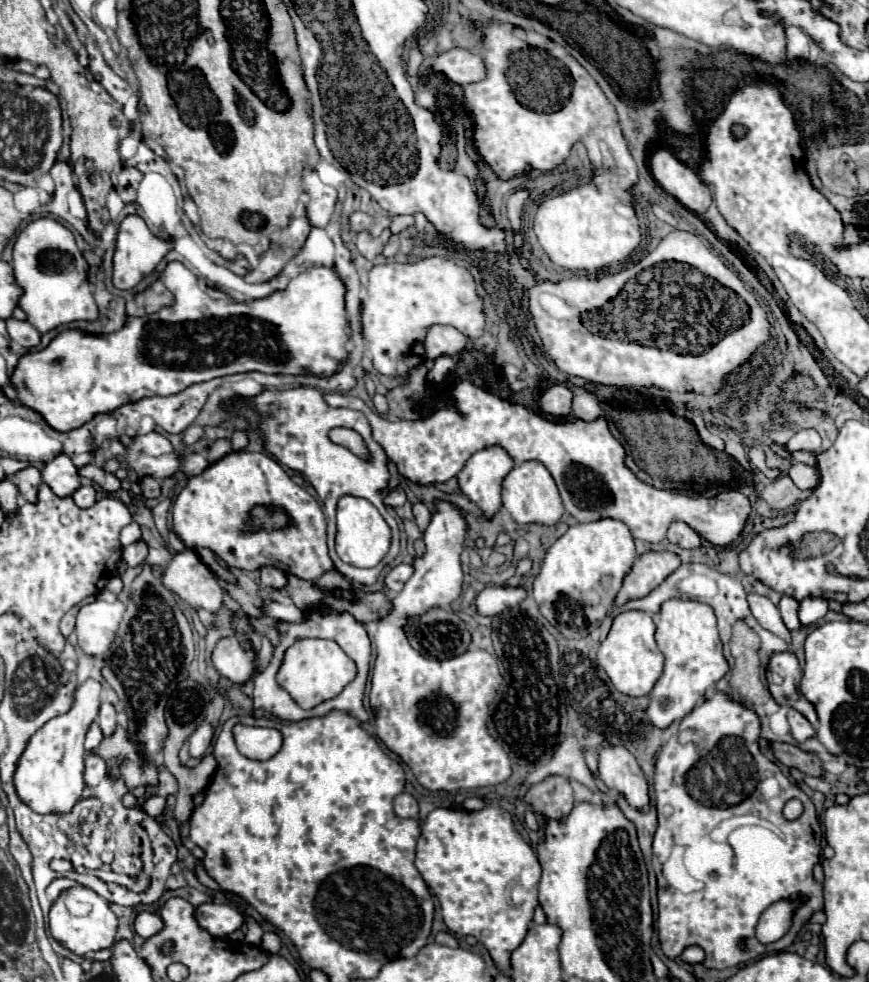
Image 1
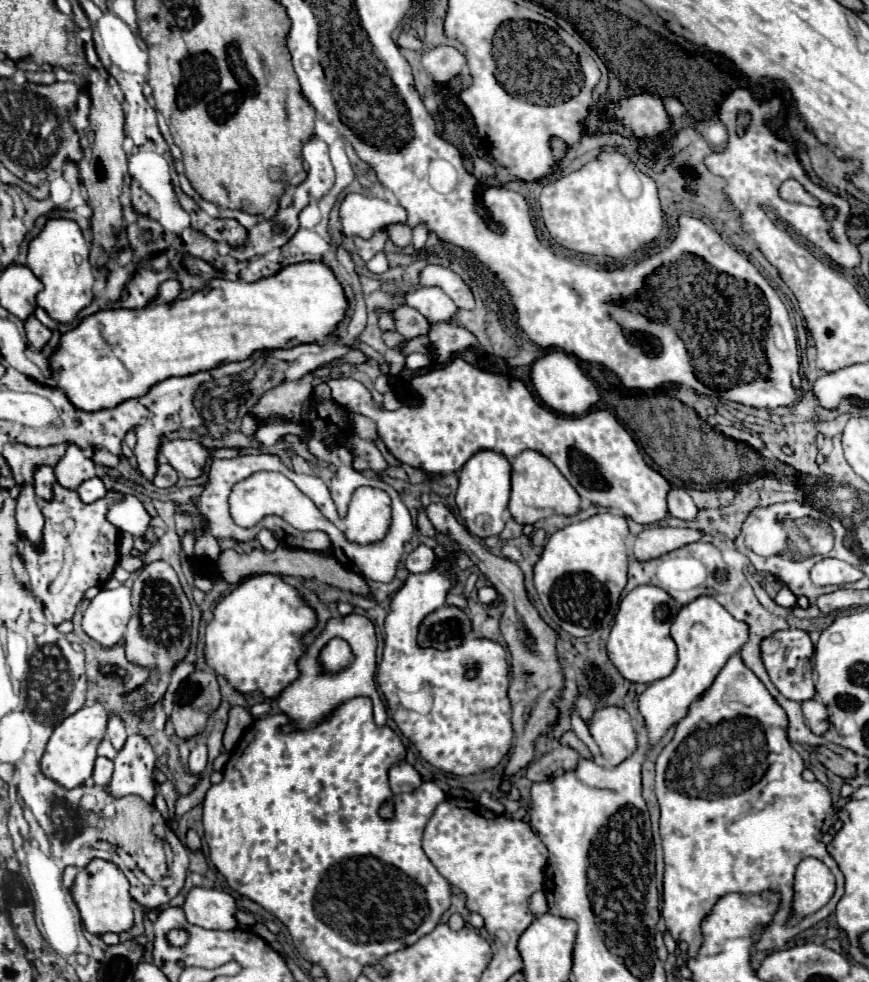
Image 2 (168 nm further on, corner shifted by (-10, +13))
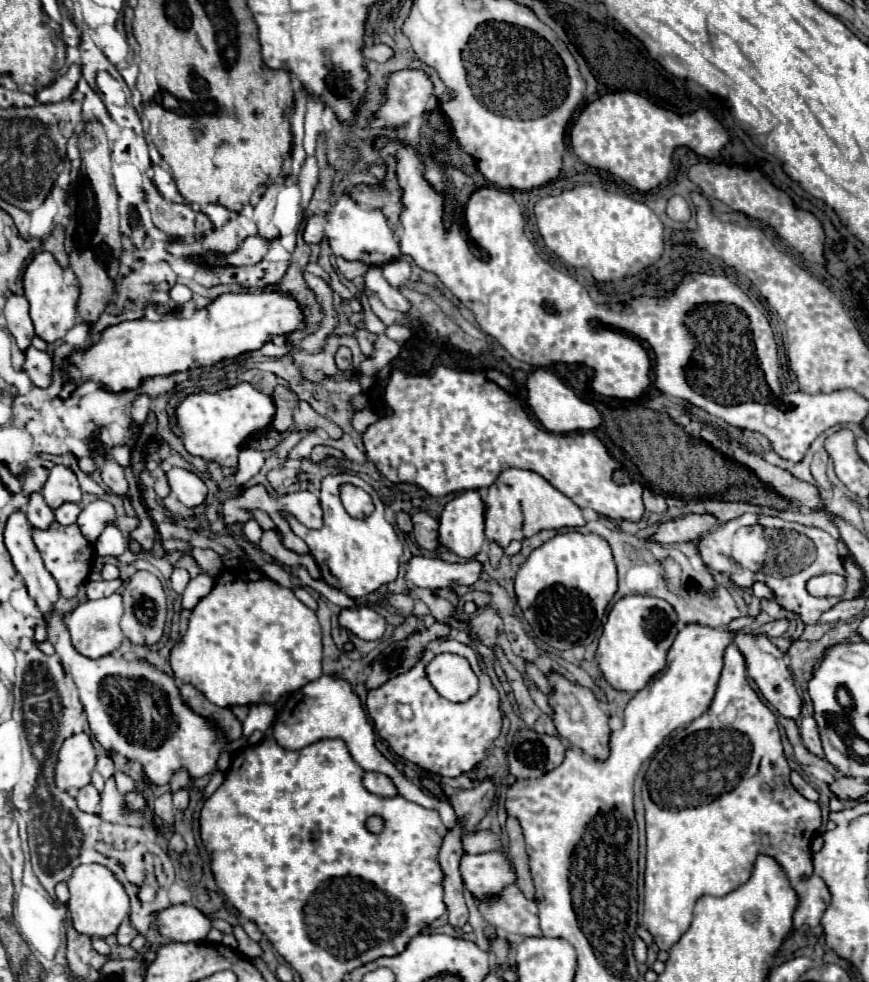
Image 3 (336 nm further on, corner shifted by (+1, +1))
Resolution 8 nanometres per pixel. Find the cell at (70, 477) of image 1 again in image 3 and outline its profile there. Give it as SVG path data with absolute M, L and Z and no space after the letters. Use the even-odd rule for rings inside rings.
M55 466L41 490L51 510L57 510L65 502L81 502L81 488L75 472L67 466Z

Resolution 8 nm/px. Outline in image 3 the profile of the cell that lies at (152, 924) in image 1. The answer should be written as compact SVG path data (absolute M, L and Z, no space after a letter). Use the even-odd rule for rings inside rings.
M123 920L121 922L121 926L119 926L119 930L117 930L117 940L119 940L119 944L131 944L131 940L137 936L137 930L131 926L131 922L129 920Z

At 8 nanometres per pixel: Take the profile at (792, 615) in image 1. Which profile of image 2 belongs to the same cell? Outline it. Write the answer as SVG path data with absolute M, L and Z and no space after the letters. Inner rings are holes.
M782 588L780 592L778 592L778 596L774 598L774 602L778 604L778 606L782 606L782 608L790 608L790 606L796 606L796 596L790 592L790 588Z

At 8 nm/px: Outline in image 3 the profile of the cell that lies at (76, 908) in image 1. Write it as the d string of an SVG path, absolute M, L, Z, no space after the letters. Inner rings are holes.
M81 864L73 870L73 876L67 882L69 886L69 902L67 908L71 912L71 920L73 920L73 928L81 934L87 936L99 936L99 938L107 938L113 936L119 928L119 924L129 916L129 896L123 890L121 882L113 876L111 870L107 870L101 864Z

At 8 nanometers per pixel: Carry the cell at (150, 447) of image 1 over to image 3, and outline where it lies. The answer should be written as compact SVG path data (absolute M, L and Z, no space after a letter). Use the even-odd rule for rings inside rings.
M171 468L167 472L167 480L169 480L171 490L179 498L179 502L183 502L185 506L203 504L205 494L207 494L207 486L203 484L203 480L197 474L193 474L185 468Z

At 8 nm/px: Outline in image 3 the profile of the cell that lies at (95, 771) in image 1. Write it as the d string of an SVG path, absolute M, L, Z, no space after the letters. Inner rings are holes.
M87 784L85 788L79 790L77 794L77 804L83 812L95 812L95 808L99 806L99 792L95 790L93 784Z

